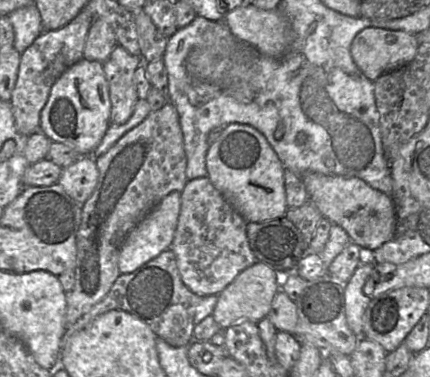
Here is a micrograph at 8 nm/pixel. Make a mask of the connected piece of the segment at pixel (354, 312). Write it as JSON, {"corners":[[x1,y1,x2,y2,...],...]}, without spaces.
{"corners":[[360,263,344,287,347,323,353,333,359,338,363,336,363,317,371,300,371,297,365,293,365,289,368,291,366,280,371,274,373,278,373,270,375,270,376,265,375,263]]}

